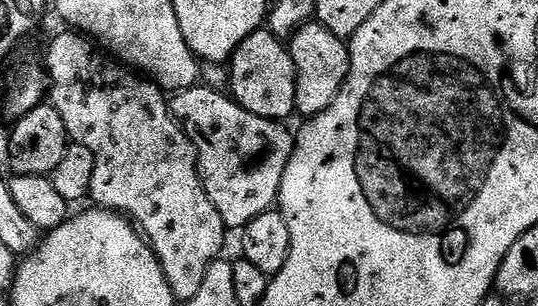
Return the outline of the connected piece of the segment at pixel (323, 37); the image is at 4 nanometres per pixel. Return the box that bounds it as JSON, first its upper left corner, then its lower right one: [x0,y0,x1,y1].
[290,21,350,117]

